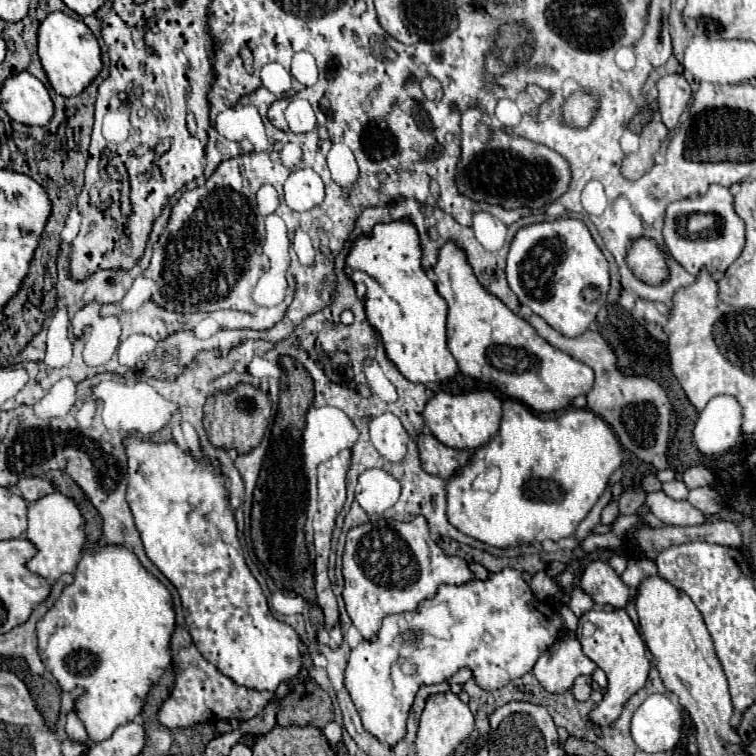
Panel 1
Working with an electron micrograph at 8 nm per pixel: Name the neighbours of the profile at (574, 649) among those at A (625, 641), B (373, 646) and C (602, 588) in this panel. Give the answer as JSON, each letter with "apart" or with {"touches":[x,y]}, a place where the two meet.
{"A":{"touches":[584,652]},"B":{"touches":[547,649]},"C":"apart"}

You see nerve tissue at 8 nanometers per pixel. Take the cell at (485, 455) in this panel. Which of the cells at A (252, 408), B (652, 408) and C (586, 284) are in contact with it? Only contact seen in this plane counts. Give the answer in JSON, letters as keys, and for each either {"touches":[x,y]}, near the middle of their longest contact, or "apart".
{"A":"apart","B":{"touches":[608,425]},"C":"apart"}

